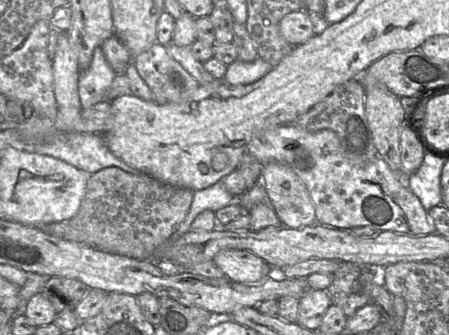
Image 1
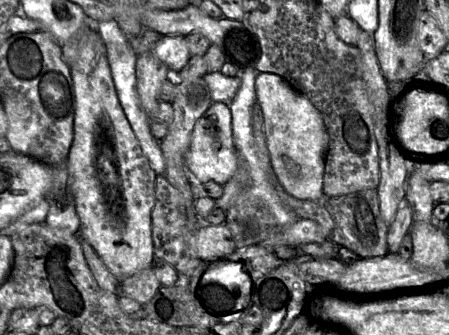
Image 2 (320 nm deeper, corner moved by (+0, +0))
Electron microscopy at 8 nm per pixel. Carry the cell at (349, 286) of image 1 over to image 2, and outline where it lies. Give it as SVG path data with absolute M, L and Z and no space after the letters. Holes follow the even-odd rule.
M256 102L253 107L252 133L255 150L261 167L268 173L281 201L298 219L309 219L317 222L324 230L327 240L340 247L345 247L360 259L373 258L388 254L388 225L382 218L377 189L364 189L341 196L323 194L318 199L300 200L290 195L277 180L271 166L270 154L266 143L263 127L263 114Z

